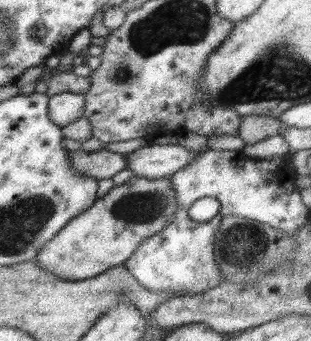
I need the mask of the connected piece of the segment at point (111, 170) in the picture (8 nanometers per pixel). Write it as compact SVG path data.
M104 148L90 153L69 151L68 161L72 170L97 180L111 179L126 166L123 154L113 153Z

